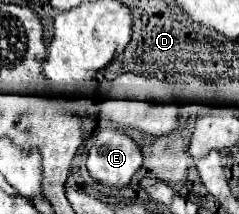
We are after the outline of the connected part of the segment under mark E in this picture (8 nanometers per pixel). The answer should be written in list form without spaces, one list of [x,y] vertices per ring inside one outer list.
[[[107,126],[97,134],[95,142],[97,144],[91,146],[87,156],[89,176],[109,188],[129,186],[131,178],[141,170],[143,164],[143,156],[135,140],[115,126]]]

